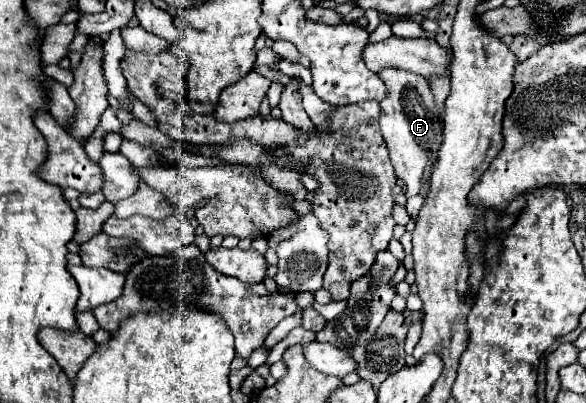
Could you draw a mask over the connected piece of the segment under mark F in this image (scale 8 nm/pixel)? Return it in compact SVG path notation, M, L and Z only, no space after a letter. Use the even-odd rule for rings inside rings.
M384 68L378 76L388 88L388 96L380 102L380 130L388 146L394 172L406 184L406 196L410 198L420 194L422 186L430 180L432 166L438 160L438 148L442 146L440 114L434 106L434 96L426 78L398 68Z

